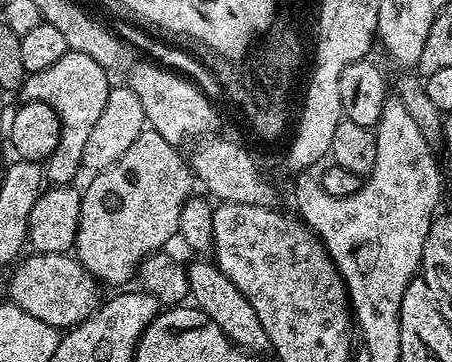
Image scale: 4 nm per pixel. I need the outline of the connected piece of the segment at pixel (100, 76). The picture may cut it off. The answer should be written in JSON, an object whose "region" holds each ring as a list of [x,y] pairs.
{"region":[[[67,50],[52,68],[44,68],[44,72],[26,75],[26,83],[20,91],[21,97],[27,102],[48,104],[56,116],[60,116],[62,131],[57,154],[46,159],[44,163],[44,178],[50,186],[71,185],[78,170],[83,169],[82,157],[88,144],[88,136],[96,125],[96,120],[104,113],[104,104],[112,89],[111,76],[108,70],[86,56],[84,52]]]}

